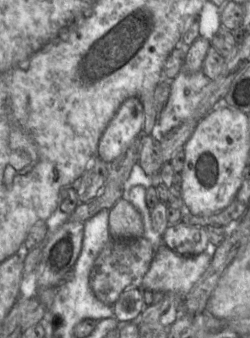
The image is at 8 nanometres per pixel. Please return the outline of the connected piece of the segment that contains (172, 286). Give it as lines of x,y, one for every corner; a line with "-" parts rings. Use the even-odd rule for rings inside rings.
161,244
154,254
141,287
164,293
174,292
185,297
208,268
216,245
193,256
182,256

